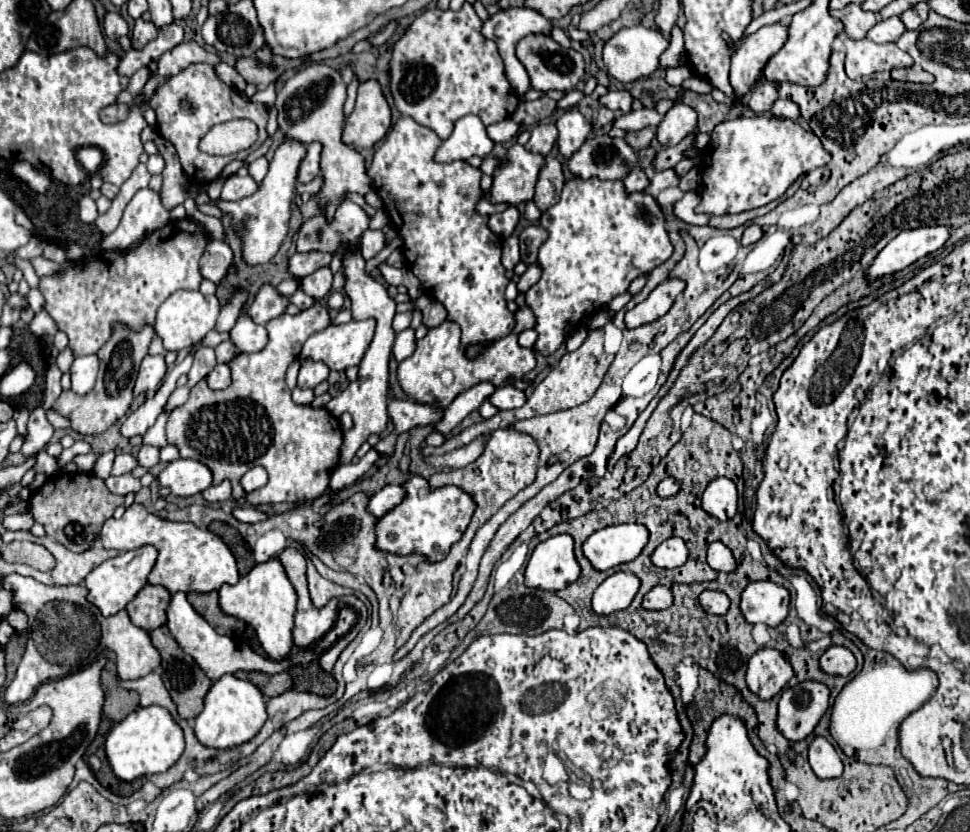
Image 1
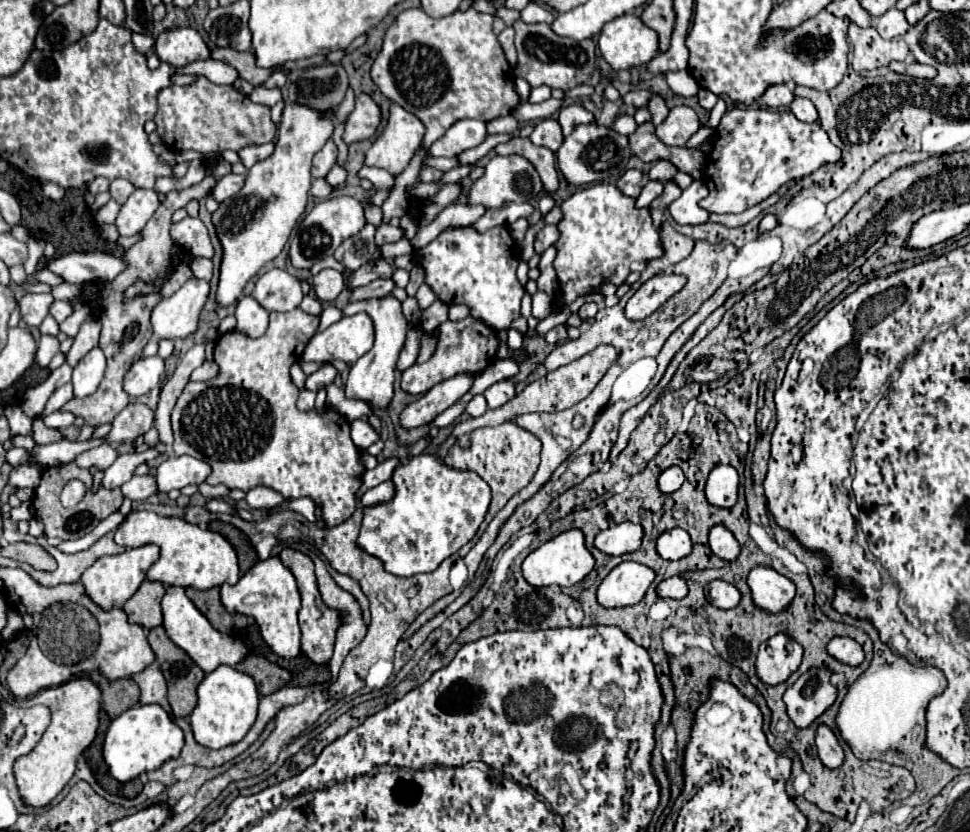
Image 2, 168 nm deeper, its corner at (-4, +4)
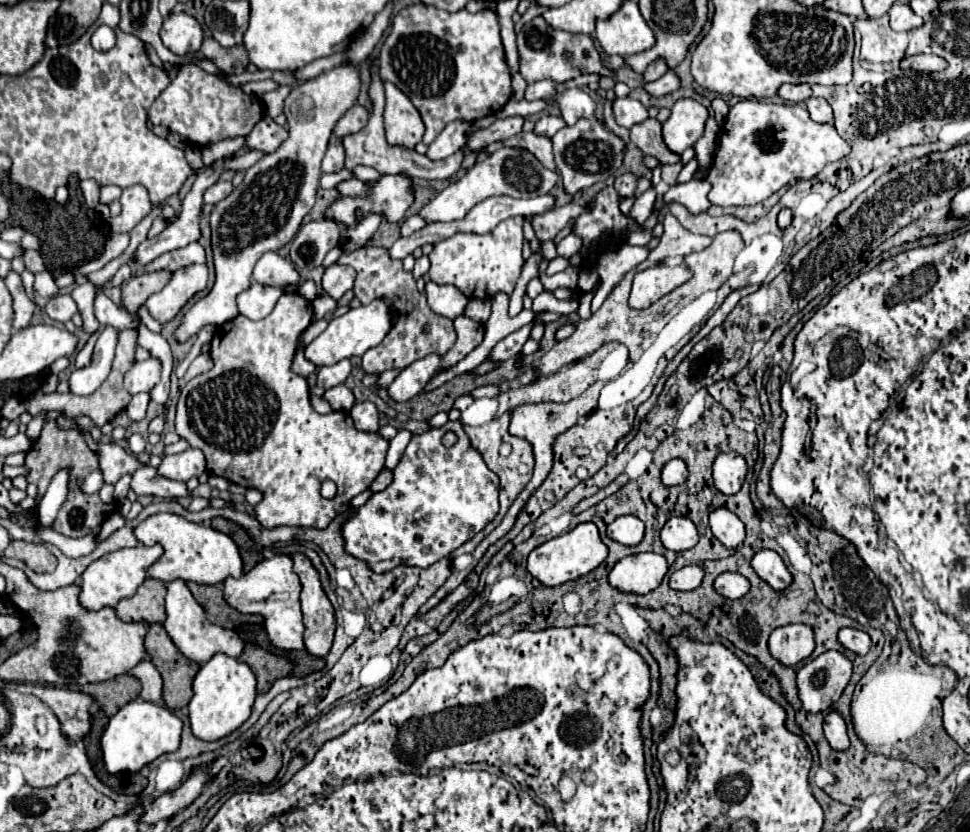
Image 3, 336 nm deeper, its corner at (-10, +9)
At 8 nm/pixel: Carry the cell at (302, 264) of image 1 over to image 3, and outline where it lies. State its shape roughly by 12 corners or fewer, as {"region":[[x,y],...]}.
{"region":[[360,247],[360,303],[386,299],[394,325],[362,357],[364,373],[444,355],[454,321],[432,313],[410,271],[382,247]]}

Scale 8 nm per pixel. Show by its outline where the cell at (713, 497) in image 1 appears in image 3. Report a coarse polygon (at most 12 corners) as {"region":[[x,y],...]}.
{"region":[[720,453],[712,465],[716,489],[738,493],[744,483],[744,457]]}

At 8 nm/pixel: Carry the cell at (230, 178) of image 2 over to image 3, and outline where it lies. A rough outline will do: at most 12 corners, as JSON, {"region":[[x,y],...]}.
{"region":[[216,181],[204,191],[204,203],[216,205],[232,193],[230,181]]}

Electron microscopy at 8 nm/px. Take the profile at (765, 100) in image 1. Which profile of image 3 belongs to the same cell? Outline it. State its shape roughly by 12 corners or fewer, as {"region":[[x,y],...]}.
{"region":[[782,85],[784,101],[802,103],[812,97],[810,85]]}

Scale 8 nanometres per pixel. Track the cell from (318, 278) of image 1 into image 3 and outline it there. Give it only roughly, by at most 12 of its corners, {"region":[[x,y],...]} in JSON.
{"region":[[334,263],[324,271],[322,287],[340,299],[354,287],[356,271]]}

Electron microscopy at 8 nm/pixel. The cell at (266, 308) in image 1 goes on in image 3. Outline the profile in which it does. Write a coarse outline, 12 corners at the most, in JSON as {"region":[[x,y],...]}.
{"region":[[278,253],[256,263],[252,279],[296,291],[300,275]]}

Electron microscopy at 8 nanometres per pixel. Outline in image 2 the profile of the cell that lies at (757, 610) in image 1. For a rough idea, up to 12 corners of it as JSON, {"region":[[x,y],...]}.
{"region":[[774,568],[748,574],[754,604],[770,614],[786,610],[796,586]]}

